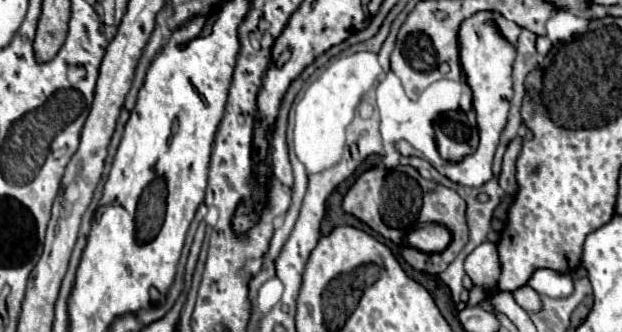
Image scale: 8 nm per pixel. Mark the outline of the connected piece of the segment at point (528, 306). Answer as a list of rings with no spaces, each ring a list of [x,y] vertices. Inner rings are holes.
[[[528,285],[517,289],[513,295],[515,295],[517,303],[519,303],[527,313],[537,313],[542,308],[542,302],[538,293]]]

